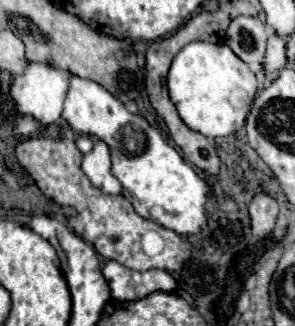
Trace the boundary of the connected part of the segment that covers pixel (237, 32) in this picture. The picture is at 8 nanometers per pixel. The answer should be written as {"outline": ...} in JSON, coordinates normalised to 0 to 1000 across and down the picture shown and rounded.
{"outline":[[[803,49],[783,61],[769,92],[769,141],[831,196],[892,196],[898,129],[905,129],[905,92],[878,55]]]}

